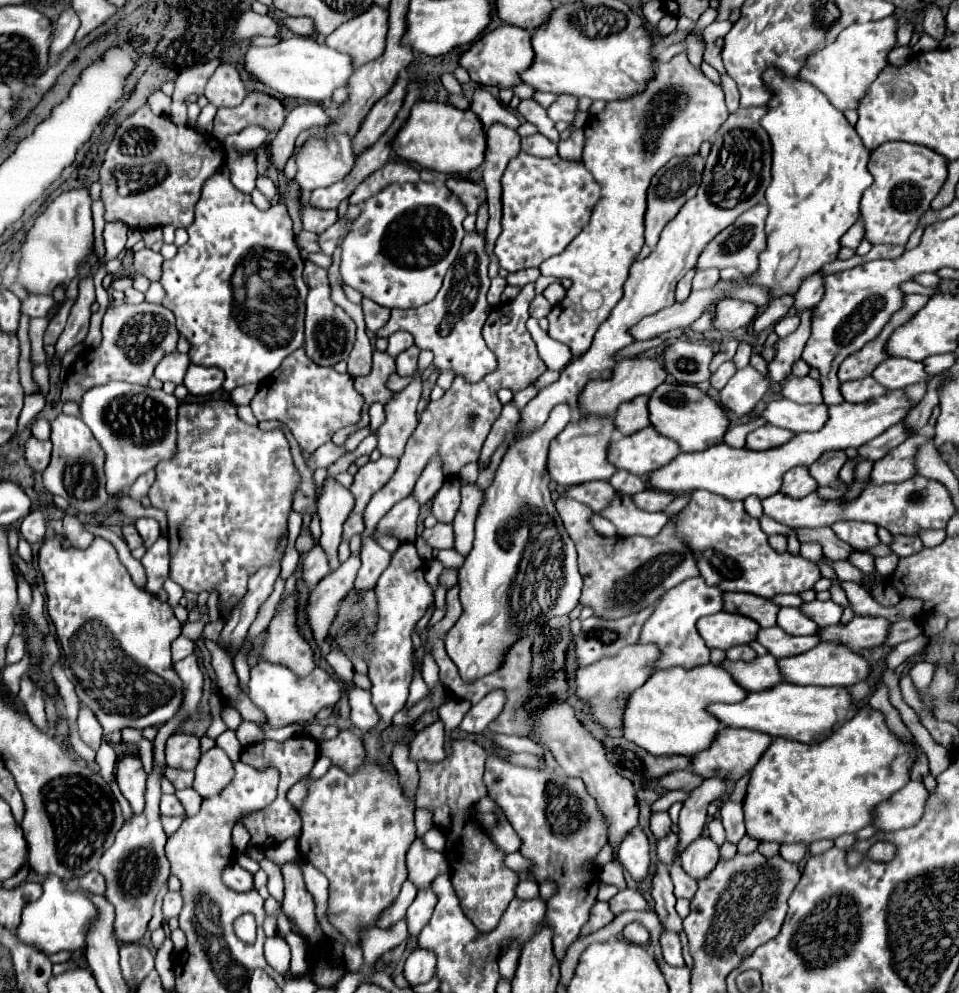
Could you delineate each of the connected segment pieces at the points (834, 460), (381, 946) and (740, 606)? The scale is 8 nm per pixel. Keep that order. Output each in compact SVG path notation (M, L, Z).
M828 452L822 454L812 466L810 466L810 474L812 478L818 482L818 486L830 486L830 488L846 488L844 482L840 482L838 472L846 462L846 454L844 452Z
M406 920L398 922L394 928L390 930L380 930L380 928L364 928L360 932L360 948L364 952L364 960L366 966L360 970L362 974L374 974L372 966L374 962L388 950L396 948L400 942L404 942L408 938L408 930L406 930Z
M724 592L722 604L724 604L722 610L754 618L762 628L776 626L778 606L774 606L766 598L760 598L754 594L742 594L742 592Z

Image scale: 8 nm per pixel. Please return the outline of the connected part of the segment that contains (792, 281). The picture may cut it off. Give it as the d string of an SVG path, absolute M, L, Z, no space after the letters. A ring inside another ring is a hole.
M768 68L762 74L762 78L772 92L772 98L766 104L768 112L760 120L762 128L768 132L772 142L772 182L766 190L766 200L770 206L770 214L766 218L768 246L760 254L760 266L756 274L746 278L746 284L768 286L772 290L772 298L780 298L782 294L796 294L798 286L808 276L820 270L826 262L836 260L840 250L840 238L858 220L860 198L862 192L872 184L872 174L866 168L870 152L860 142L860 136L856 134L854 126L844 118L840 110L836 110L828 102L828 98L820 90L816 90L810 82L804 82L800 78L786 78L786 74L776 68ZM796 248L796 264L784 278L776 280L780 260Z

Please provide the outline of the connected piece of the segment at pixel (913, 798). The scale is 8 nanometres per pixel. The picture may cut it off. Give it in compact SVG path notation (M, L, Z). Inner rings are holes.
M910 780L902 790L894 792L888 800L880 802L874 806L874 822L872 826L880 832L892 832L892 830L900 830L900 828L908 828L912 824L916 824L920 818L922 818L922 812L924 812L924 804L926 804L926 798L928 798L928 792L924 788L922 782L918 780Z

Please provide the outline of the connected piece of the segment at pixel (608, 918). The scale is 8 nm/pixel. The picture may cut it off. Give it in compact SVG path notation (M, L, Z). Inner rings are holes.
M596 902L596 906L592 906L592 910L590 910L590 922L588 922L588 926L584 926L582 930L580 930L580 938L582 936L586 936L586 934L592 934L592 932L596 932L596 930L600 930L600 928L604 928L606 924L610 924L612 922L612 912L610 912L610 908L608 908L608 902Z

